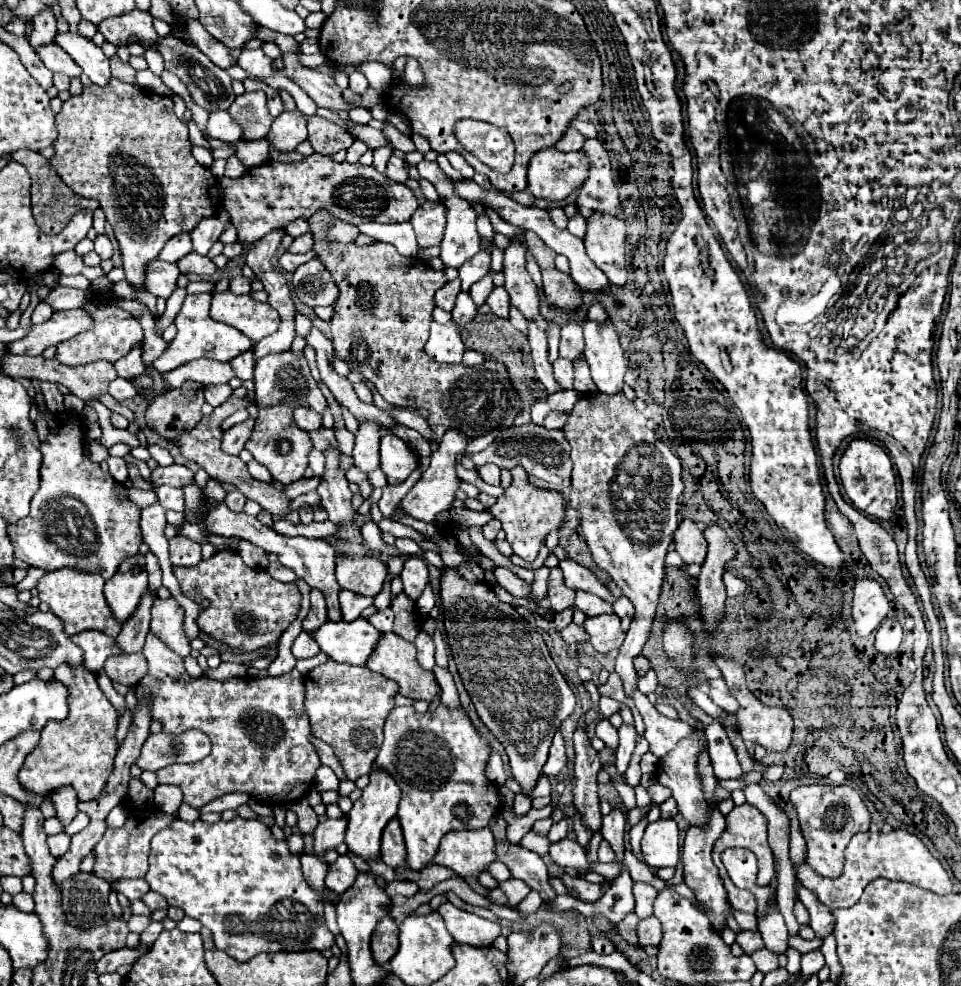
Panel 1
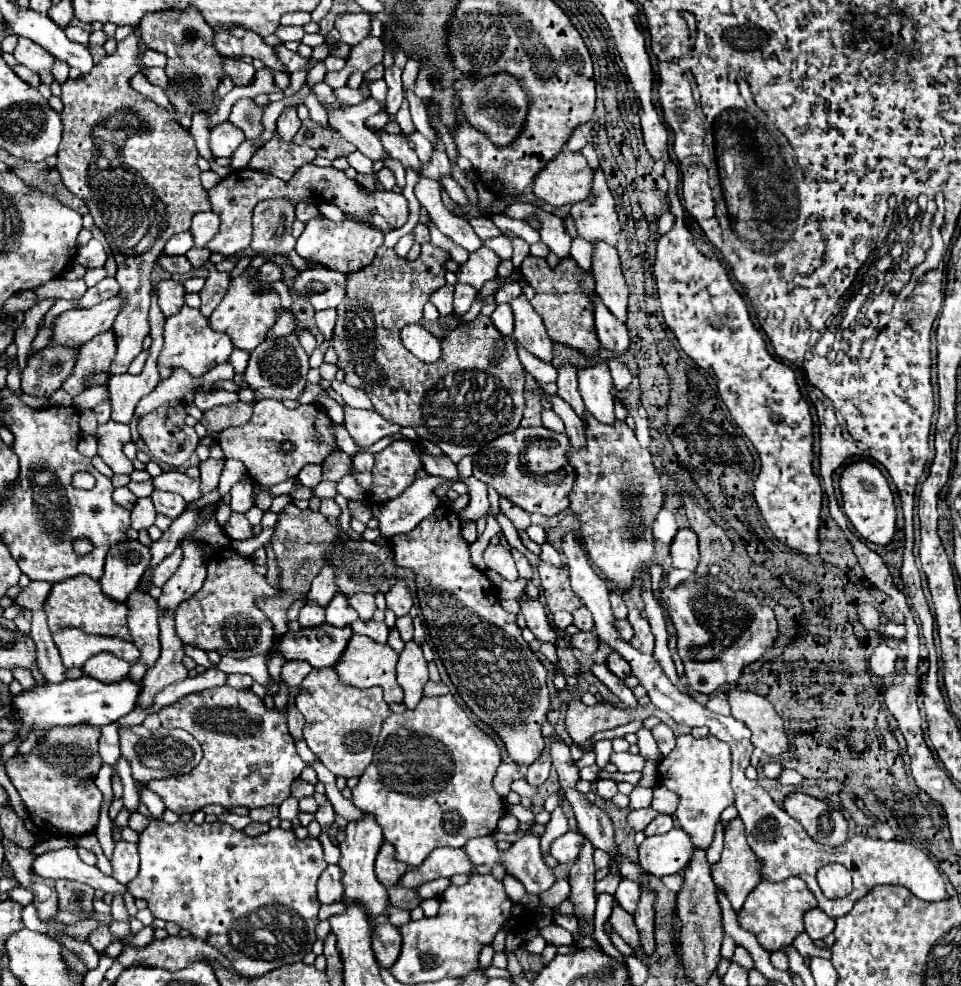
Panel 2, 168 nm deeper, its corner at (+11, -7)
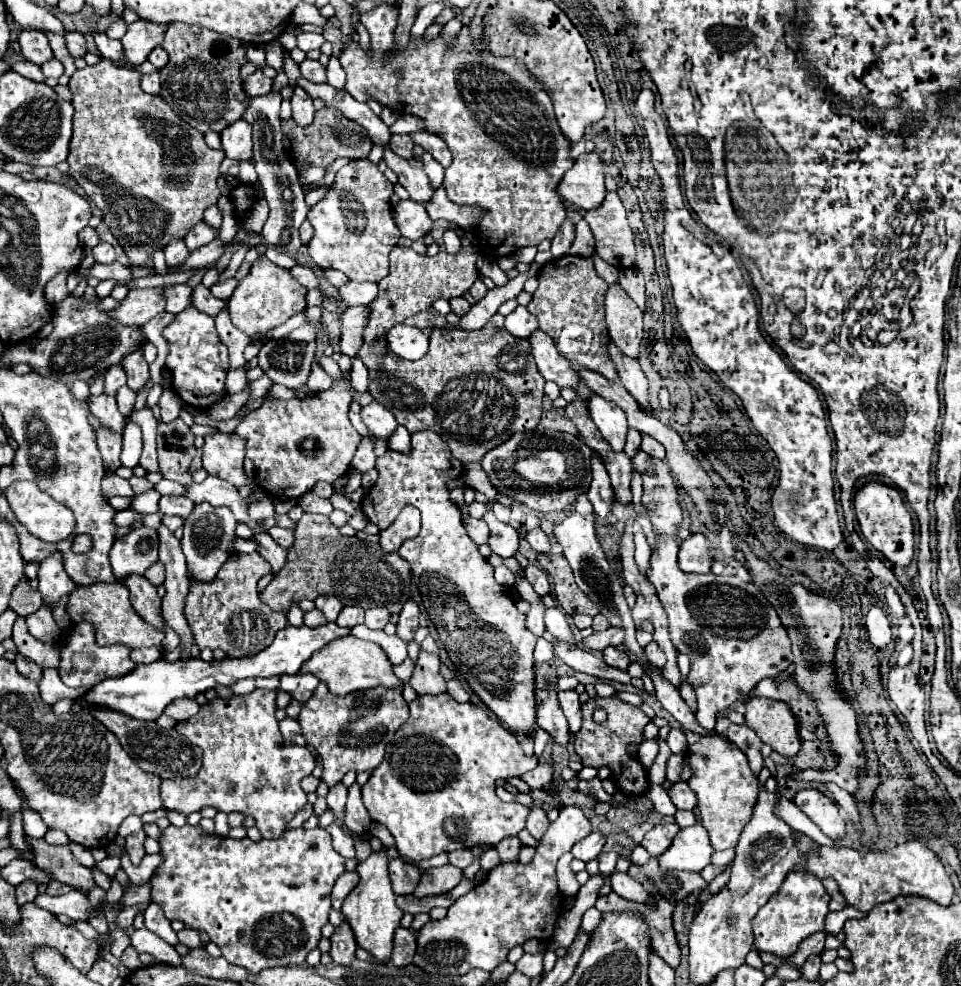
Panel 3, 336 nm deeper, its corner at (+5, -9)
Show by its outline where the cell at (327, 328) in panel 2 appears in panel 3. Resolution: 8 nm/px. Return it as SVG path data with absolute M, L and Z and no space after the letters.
M349 307L341 317L341 353L355 357L361 349L365 337L363 331L369 323L369 309L367 307Z

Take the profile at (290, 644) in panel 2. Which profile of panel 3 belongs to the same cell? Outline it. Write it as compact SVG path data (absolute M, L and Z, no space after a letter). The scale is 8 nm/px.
M325 623L321 627L307 627L307 625L287 625L283 631L277 633L271 647L265 647L257 655L251 657L225 657L221 661L207 663L201 657L189 657L179 661L165 661L159 659L151 665L137 665L131 673L119 677L119 679L105 679L103 683L95 685L83 699L91 703L99 703L101 707L111 707L113 711L121 711L125 715L131 715L135 719L155 721L161 717L165 707L181 697L195 699L199 693L205 693L207 689L217 689L219 685L231 687L239 679L257 679L257 677L273 677L273 675L295 675L299 667L321 647L327 643L349 635L347 627L339 627L337 623Z

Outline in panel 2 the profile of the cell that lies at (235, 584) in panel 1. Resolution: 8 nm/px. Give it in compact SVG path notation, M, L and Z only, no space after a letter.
M219 549L209 559L203 587L175 611L175 631L183 643L203 651L213 649L219 655L229 653L233 659L265 655L273 647L275 631L273 623L257 607L257 601L277 595L281 595L281 591L253 571L251 559L237 555L233 549Z

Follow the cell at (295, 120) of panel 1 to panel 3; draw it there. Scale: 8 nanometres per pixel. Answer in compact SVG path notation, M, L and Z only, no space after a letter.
M295 87L295 93L291 97L291 105L293 105L293 119L299 125L309 125L313 121L313 115L315 115L313 99L307 95L307 91L303 87Z

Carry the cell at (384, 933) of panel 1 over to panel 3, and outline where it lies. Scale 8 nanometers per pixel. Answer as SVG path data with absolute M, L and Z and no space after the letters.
M399 927L395 931L395 949L391 955L391 963L395 967L403 967L403 965L411 963L415 949L417 949L417 933L411 929Z

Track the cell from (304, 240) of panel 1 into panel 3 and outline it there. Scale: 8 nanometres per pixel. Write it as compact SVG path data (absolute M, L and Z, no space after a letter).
M369 159L353 161L335 175L331 191L309 209L309 223L315 229L309 255L321 269L343 271L351 281L379 283L389 273L389 251L401 233L391 215L393 183Z

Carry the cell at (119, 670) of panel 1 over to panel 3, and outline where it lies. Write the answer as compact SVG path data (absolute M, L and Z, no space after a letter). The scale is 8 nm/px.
M75 623L69 631L69 639L59 647L61 663L59 663L59 677L67 687L93 687L101 683L103 679L127 675L127 671L135 669L135 663L131 661L129 647L99 647L95 641L95 627L91 623Z

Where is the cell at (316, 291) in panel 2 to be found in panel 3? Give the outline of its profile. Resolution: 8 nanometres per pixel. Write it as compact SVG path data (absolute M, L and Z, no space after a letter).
M351 281L339 289L341 299L347 305L369 305L377 297L377 291L379 291L377 283L369 283L369 281L363 283Z

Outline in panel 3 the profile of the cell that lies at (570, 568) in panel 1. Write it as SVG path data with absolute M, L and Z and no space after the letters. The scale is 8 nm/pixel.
M539 527L533 529L533 531L527 531L527 533L525 533L525 539L529 541L529 545L531 545L535 551L539 551L539 553L549 551L549 539L547 539L547 535L545 535Z

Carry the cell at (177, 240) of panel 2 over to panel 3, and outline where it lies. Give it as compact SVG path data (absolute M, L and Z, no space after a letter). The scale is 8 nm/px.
M205 221L197 223L185 237L185 243L187 243L187 249L189 251L195 251L195 247L203 247L207 245L209 241L213 241L215 237L219 235L219 229L213 229L211 225L207 225Z

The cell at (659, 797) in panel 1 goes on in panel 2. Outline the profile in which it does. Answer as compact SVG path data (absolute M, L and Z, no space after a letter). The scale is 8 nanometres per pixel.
M657 785L657 787L653 789L653 801L651 801L651 807L657 809L659 813L673 815L673 809L677 807L677 795L671 793L669 789L665 789L663 785Z

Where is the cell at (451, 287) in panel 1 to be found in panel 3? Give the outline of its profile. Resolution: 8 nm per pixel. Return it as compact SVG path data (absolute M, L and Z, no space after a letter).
M455 297L455 299L451 299L451 311L453 311L455 315L463 317L463 315L469 313L469 309L471 309L471 303L469 303L467 299L463 299L463 297Z

